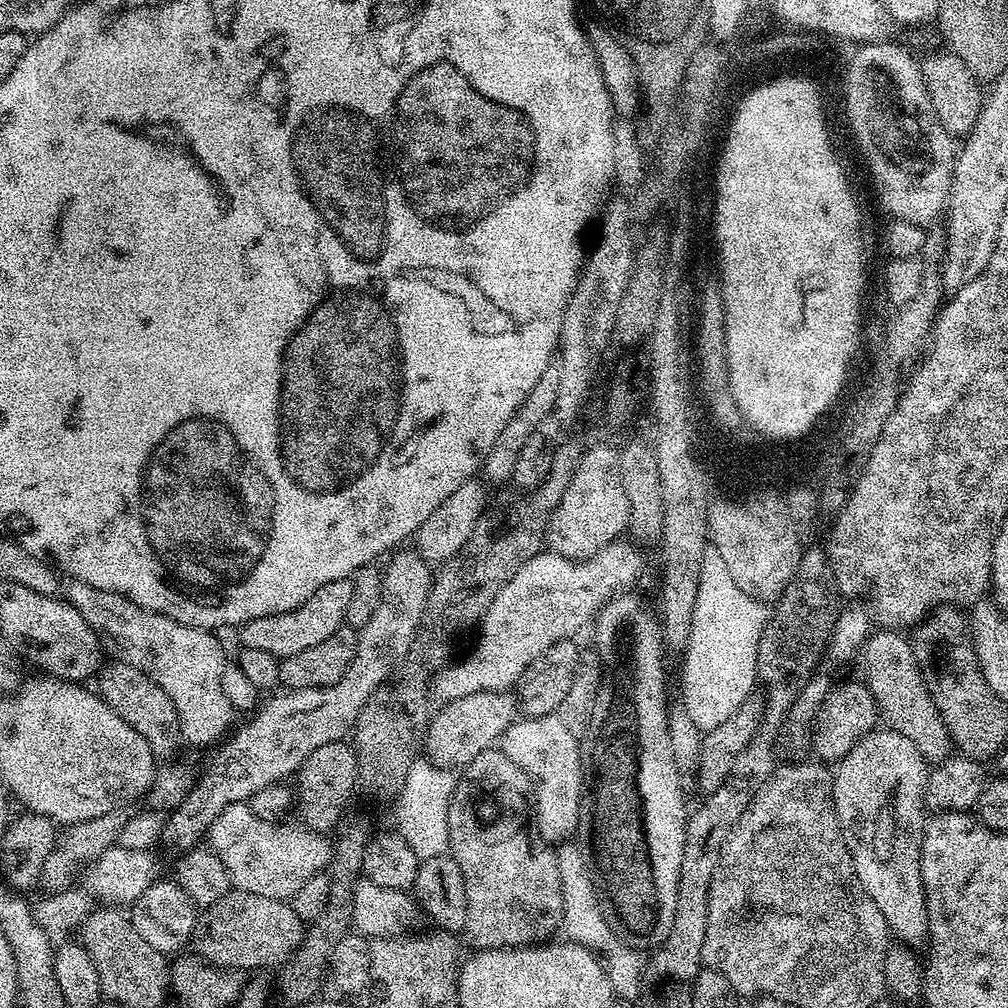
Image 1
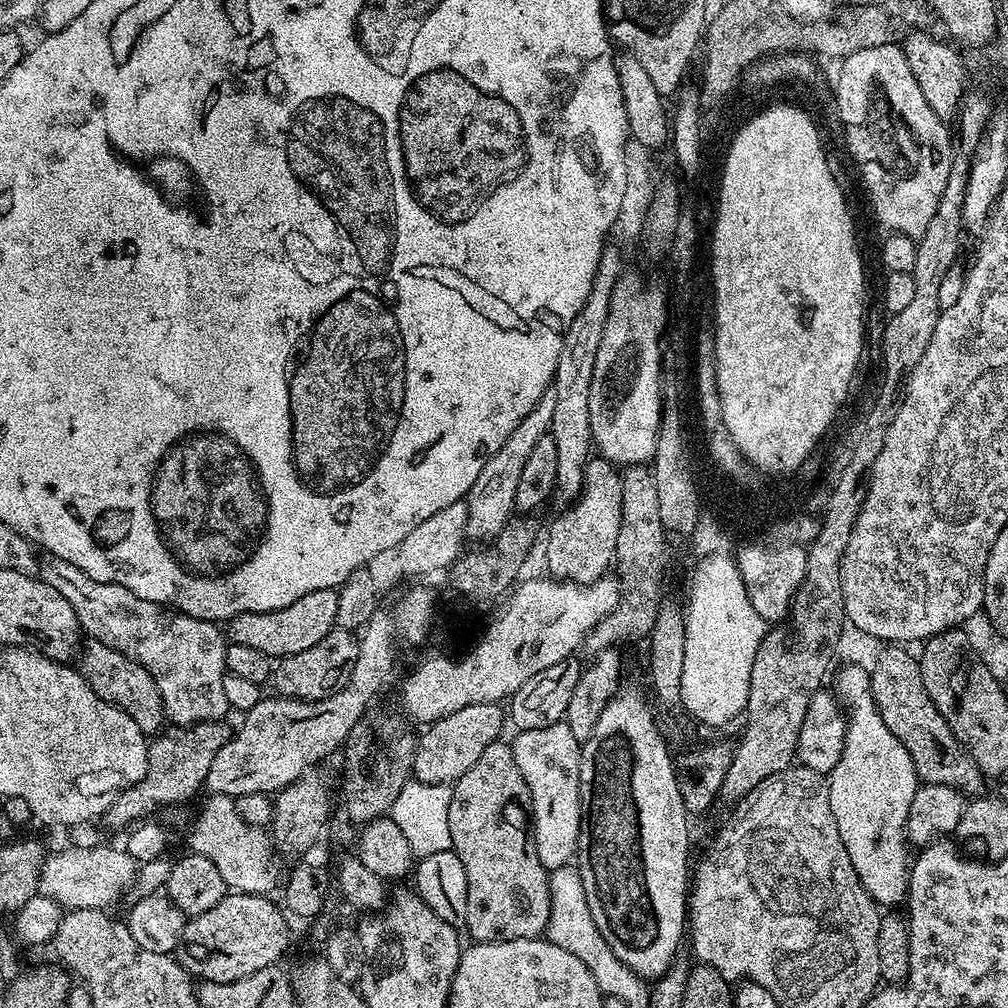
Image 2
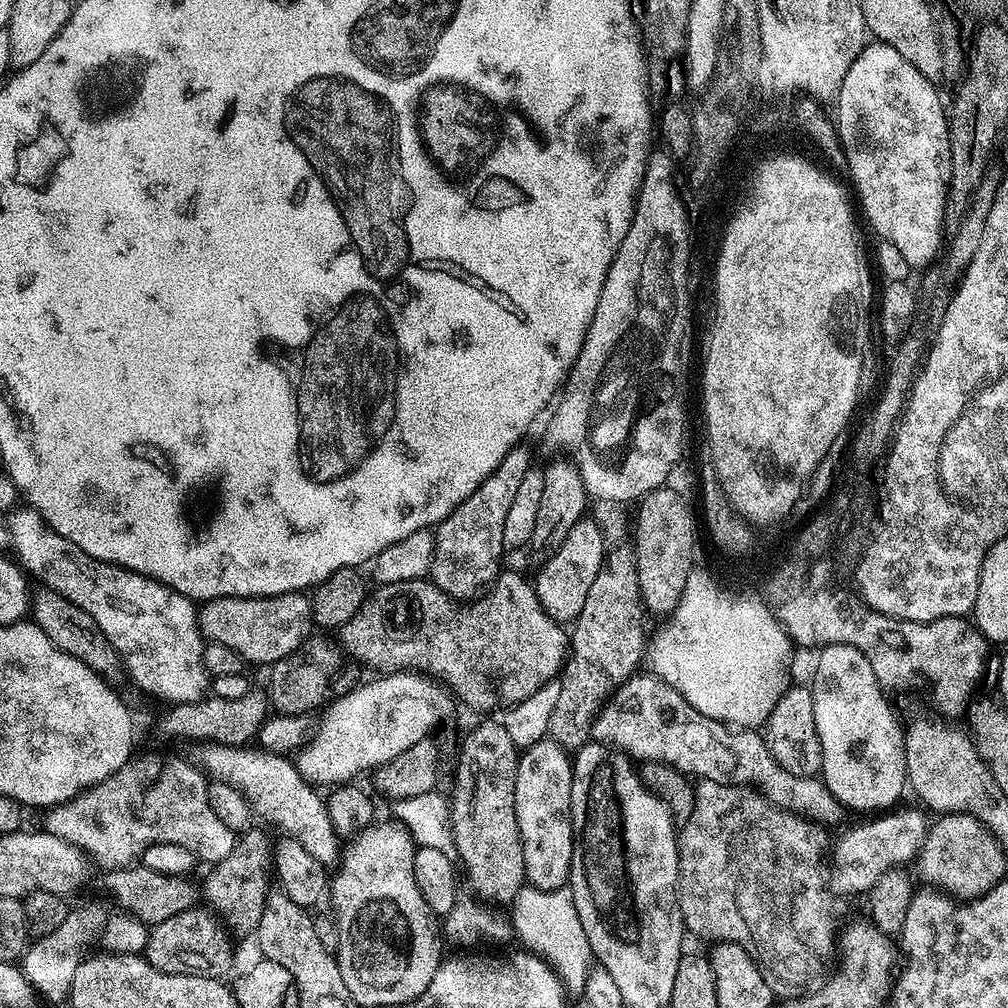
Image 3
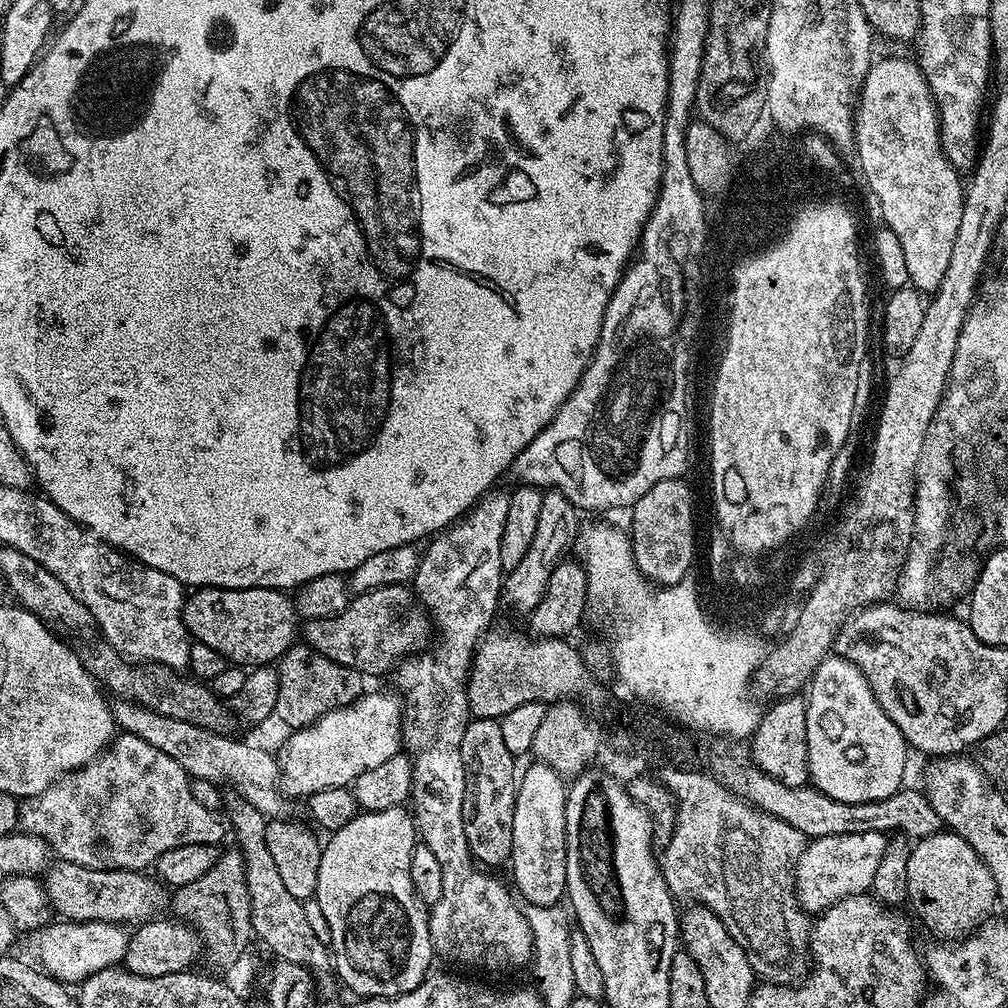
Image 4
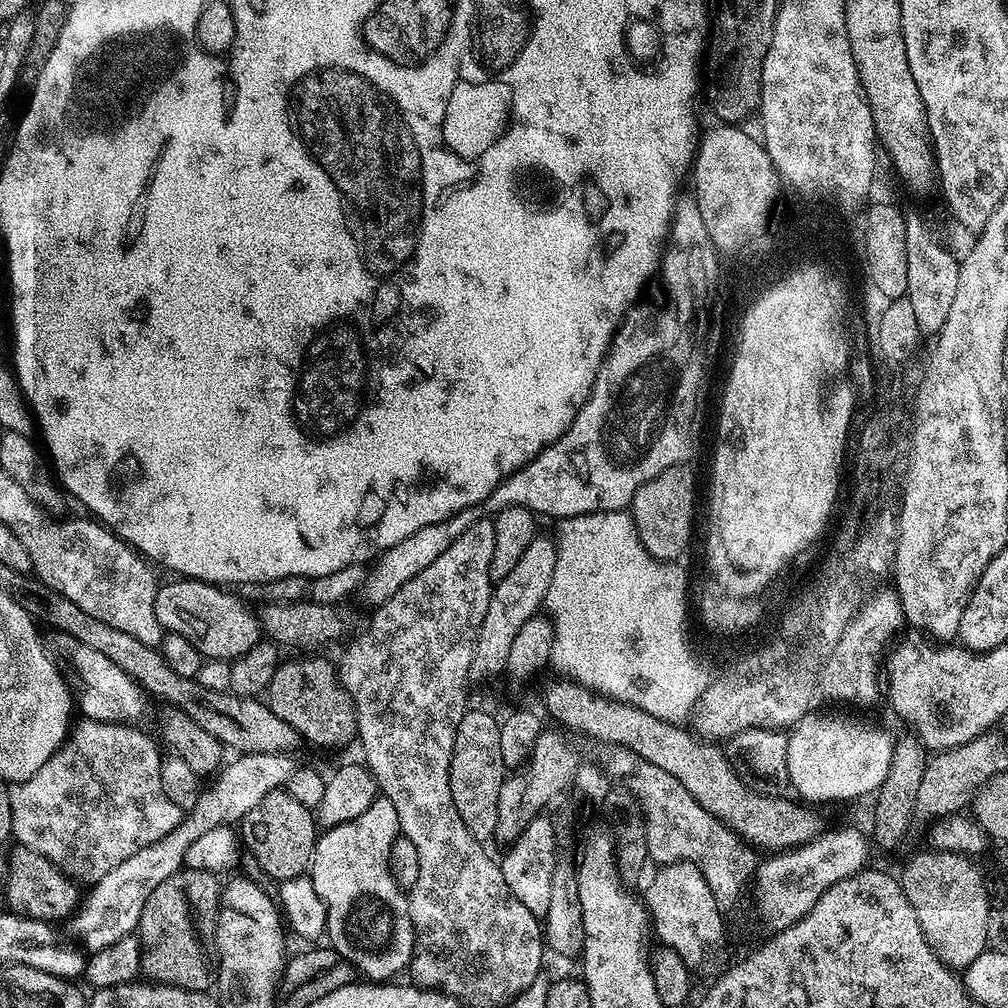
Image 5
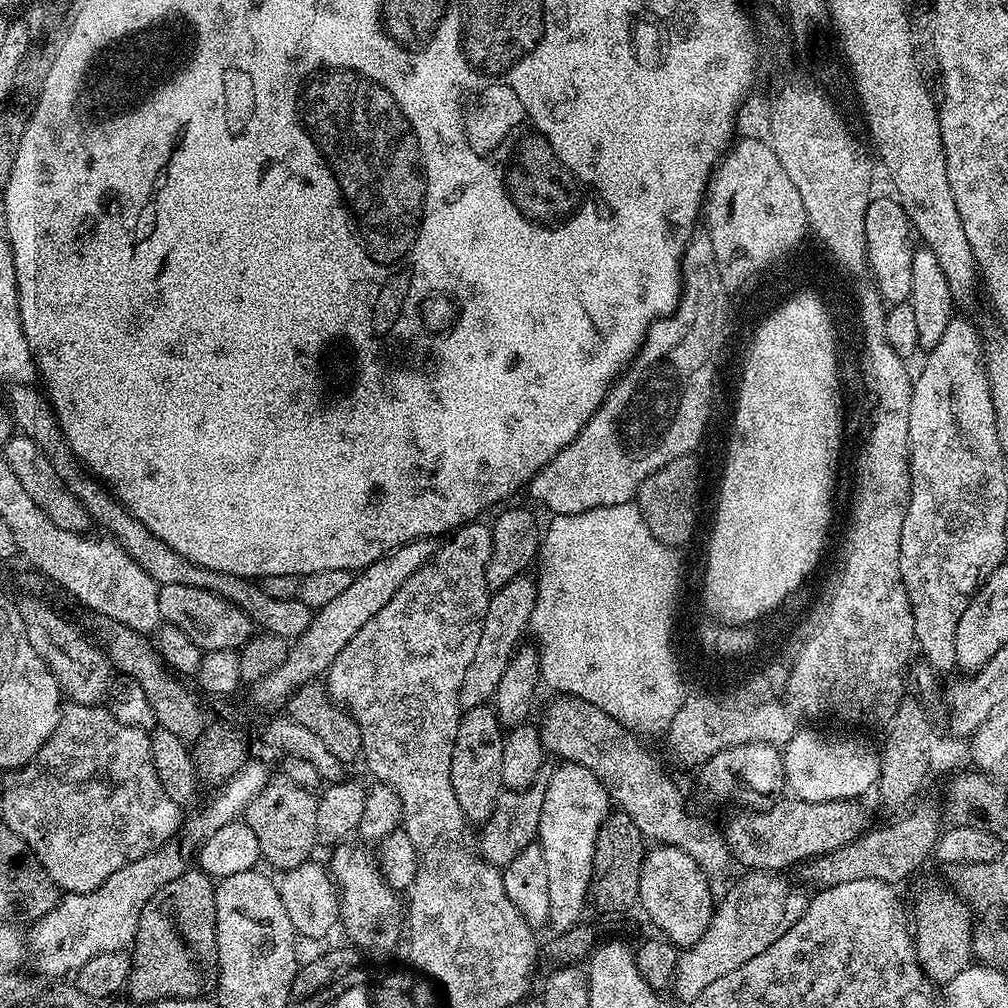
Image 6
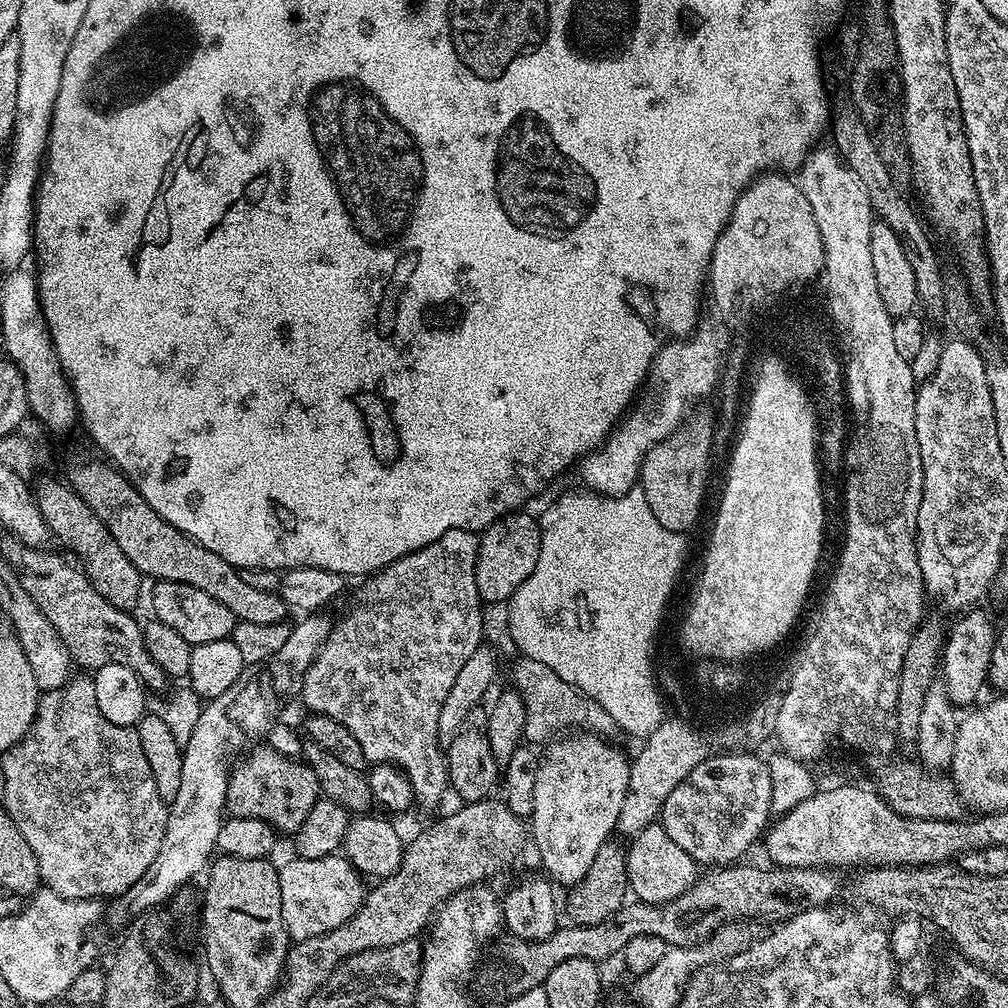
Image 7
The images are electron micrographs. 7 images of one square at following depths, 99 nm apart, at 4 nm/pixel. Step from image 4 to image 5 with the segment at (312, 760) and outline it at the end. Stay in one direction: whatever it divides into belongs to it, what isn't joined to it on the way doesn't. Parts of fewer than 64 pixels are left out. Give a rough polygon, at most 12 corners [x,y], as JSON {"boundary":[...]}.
{"boundary":[[249,752],[201,791],[176,831],[114,866],[74,921],[90,950],[139,929],[150,894],[206,830],[243,821],[294,775]]}

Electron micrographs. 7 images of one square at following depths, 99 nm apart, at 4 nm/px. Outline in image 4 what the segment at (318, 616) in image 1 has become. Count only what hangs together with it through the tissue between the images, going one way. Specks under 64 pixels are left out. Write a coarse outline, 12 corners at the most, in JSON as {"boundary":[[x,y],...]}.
{"boundary":[[197,588],[184,625],[236,666],[275,665],[298,640],[279,588]]}

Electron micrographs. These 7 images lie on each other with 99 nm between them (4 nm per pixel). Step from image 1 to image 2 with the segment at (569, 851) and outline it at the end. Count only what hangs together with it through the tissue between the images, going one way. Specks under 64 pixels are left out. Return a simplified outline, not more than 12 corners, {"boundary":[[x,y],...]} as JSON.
{"boundary":[[569,862],[548,873],[547,939],[570,950],[613,991],[622,962],[598,934],[582,874]]}

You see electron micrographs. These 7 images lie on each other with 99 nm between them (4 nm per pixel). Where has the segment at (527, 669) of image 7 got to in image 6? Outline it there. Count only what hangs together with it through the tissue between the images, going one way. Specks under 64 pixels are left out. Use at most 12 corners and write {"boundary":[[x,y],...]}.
{"boundary":[[550,701],[545,753],[590,769],[645,841],[709,874],[723,835],[684,809],[637,733],[590,702]]}

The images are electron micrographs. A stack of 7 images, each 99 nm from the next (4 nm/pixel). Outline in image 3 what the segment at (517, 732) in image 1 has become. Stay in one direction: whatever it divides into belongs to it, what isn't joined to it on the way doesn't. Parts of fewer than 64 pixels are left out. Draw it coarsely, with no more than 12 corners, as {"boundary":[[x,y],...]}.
{"boundary":[[557,740],[519,753],[524,879],[572,869],[572,762]]}

